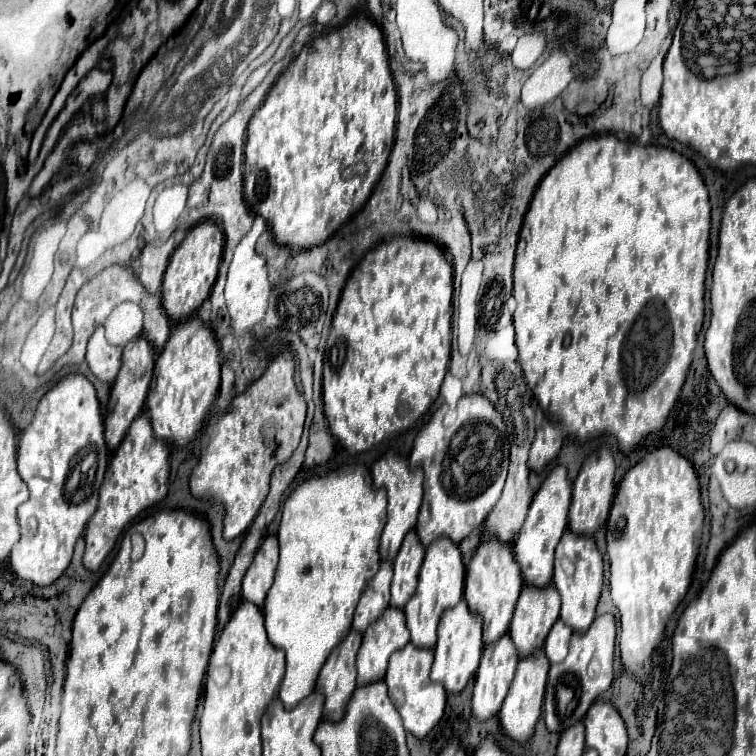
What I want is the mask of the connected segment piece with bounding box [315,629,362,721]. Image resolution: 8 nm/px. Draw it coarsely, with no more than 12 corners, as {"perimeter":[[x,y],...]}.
{"perimeter":[[350,629],[320,671],[324,719],[338,721],[356,689],[362,635]]}

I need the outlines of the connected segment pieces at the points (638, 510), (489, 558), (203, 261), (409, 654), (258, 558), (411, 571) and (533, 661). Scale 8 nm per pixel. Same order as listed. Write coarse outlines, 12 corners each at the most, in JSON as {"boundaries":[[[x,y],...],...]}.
{"boundaries":[[[638,461],[606,523],[626,671],[684,599],[702,537],[696,471]],[[480,543],[466,565],[464,599],[500,639],[522,591],[510,543]],[[204,219],[164,273],[170,319],[198,311],[218,275],[224,235]],[[408,643],[384,681],[408,733],[440,721],[444,687],[428,681],[432,649]],[[268,533],[246,569],[242,597],[264,605],[278,563],[276,535]],[[408,531],[394,559],[390,605],[404,607],[418,583],[424,547]],[[522,657],[498,713],[514,741],[528,741],[542,713],[548,659]]]}

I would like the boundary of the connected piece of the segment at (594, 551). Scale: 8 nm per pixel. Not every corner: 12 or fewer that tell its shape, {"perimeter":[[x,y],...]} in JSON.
{"perimeter":[[566,529],[554,561],[560,619],[586,631],[604,561],[594,537]]}

